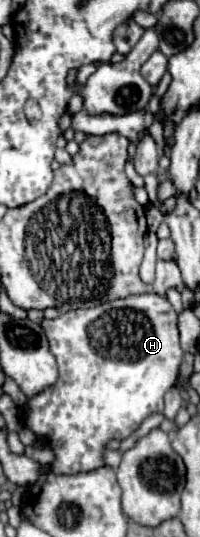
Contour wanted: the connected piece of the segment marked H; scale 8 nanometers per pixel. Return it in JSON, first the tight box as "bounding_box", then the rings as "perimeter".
{"bounding_box":[24,294,184,474],"perimeter":[[[140,294],[110,300],[94,308],[66,312],[54,320],[44,320],[42,328],[50,340],[50,350],[58,360],[60,376],[52,388],[28,400],[30,410],[24,424],[56,452],[56,460],[50,466],[56,474],[96,470],[104,466],[102,452],[106,450],[106,442],[114,438],[128,438],[144,418],[164,410],[164,394],[176,384],[178,368],[184,356],[178,340],[178,314],[166,298],[158,294]]]}

